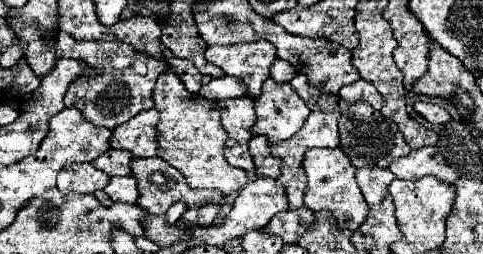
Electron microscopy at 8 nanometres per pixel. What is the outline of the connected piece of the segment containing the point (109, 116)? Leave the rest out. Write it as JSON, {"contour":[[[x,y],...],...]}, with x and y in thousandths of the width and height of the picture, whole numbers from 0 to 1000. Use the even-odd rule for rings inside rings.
{"contour":[[[135,126],[118,134],[118,228],[135,220],[135,228],[164,228],[164,236],[180,236],[180,252],[197,260],[209,276],[209,291],[197,315],[159,315],[155,331],[147,331],[147,354],[135,370],[135,417],[151,417],[159,425],[176,472],[193,480],[197,496],[213,496],[213,504],[242,504],[246,488],[271,472],[271,457],[288,449],[292,433],[317,425],[317,339],[329,307],[329,291],[342,276],[342,244],[296,213],[296,205],[280,205],[267,173],[259,165],[234,165],[234,173],[251,173],[242,181],[242,197],[226,197],[222,181],[209,181],[217,165],[164,165],[155,150],[147,150]]]}

